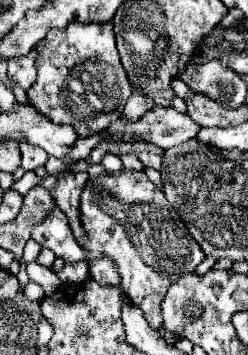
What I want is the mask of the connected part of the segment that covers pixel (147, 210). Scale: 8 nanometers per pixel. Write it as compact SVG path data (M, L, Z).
M124 169L118 173L102 173L98 179L86 183L82 189L80 219L86 235L78 239L78 243L86 249L86 263L100 257L112 259L120 275L122 291L142 309L150 327L160 329L160 303L168 287L182 275L192 273L204 259L204 251L194 241L176 209L142 171Z

